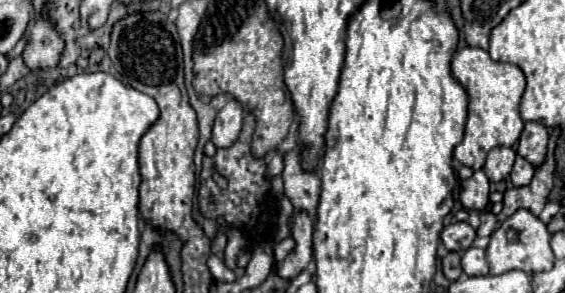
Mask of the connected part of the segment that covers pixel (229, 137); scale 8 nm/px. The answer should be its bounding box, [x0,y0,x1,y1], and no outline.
[211,100,245,146]

